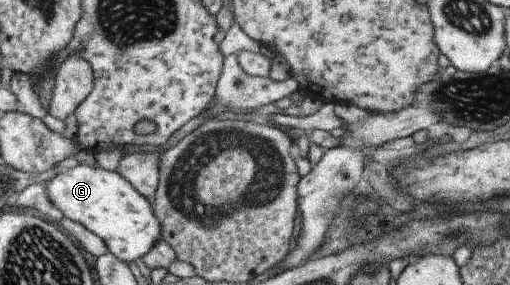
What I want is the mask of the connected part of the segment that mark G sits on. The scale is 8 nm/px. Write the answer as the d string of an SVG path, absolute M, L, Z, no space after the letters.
M77 164L59 171L43 185L45 185L47 199L51 201L51 205L55 209L61 211L63 218L79 223L79 225L86 227L87 231L97 235L106 245L107 252L109 251L111 255L123 263L137 261L139 257L141 258L147 253L147 249L151 249L161 238L161 223L153 215L151 203L143 195L139 195L118 173L103 170L101 167L94 168Z

